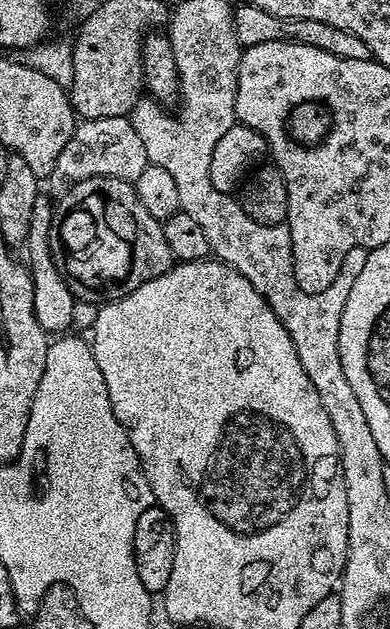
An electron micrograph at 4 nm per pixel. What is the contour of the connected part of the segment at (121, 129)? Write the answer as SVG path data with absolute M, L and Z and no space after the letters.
M111 116L107 119L81 120L74 135L58 155L48 184L58 190L58 193L64 193L70 186L94 177L114 177L134 183L148 164L150 162L146 147L128 117Z

